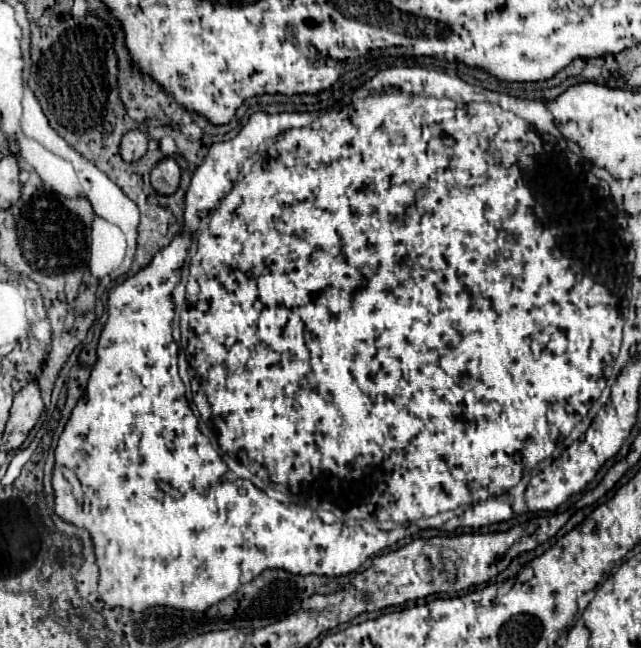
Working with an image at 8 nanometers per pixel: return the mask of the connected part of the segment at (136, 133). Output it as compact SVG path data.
M132 129L122 137L120 153L124 161L138 161L148 149L148 133L144 129Z

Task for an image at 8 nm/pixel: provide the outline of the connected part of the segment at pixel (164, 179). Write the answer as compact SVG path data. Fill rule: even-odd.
M164 157L150 173L152 187L162 195L172 195L180 183L180 167L172 157Z

